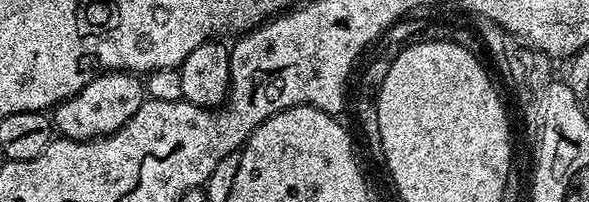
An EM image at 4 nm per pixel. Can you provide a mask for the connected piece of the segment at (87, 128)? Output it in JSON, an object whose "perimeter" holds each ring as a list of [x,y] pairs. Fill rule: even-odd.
{"perimeter":[[[132,72],[100,73],[79,94],[67,98],[52,109],[54,129],[67,140],[98,140],[100,136],[115,134],[115,130],[131,122],[131,114],[147,99],[147,88]]]}

